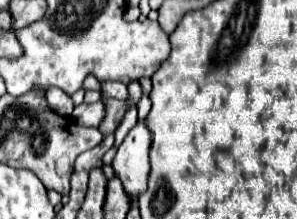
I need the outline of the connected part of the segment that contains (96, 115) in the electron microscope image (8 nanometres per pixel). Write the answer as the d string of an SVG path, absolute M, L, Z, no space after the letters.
M82 103L78 107L74 107L74 113L72 113L72 119L84 127L98 127L100 121L104 117L104 107L102 103Z

